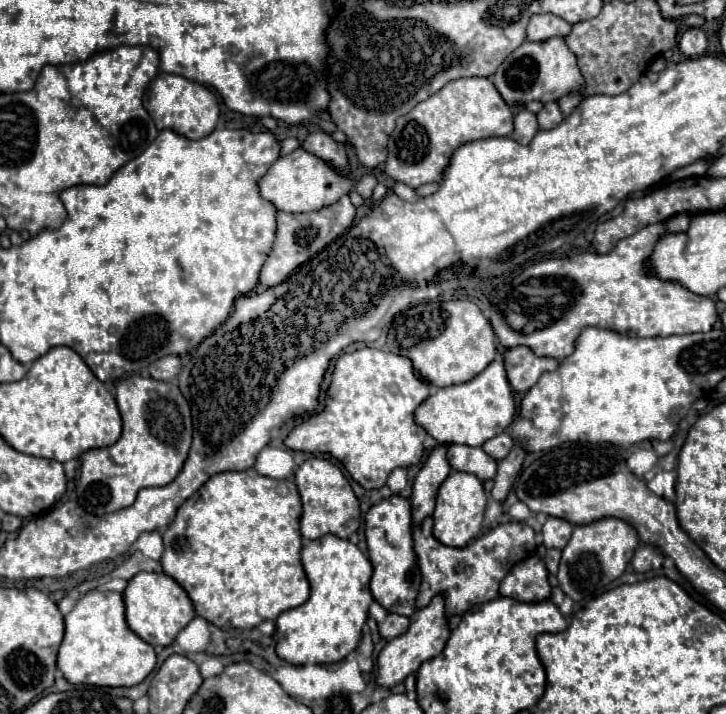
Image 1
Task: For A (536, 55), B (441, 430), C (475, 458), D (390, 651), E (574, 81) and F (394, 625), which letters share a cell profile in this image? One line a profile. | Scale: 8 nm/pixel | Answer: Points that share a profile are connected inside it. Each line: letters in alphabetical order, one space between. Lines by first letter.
A E
B
C
D
F

